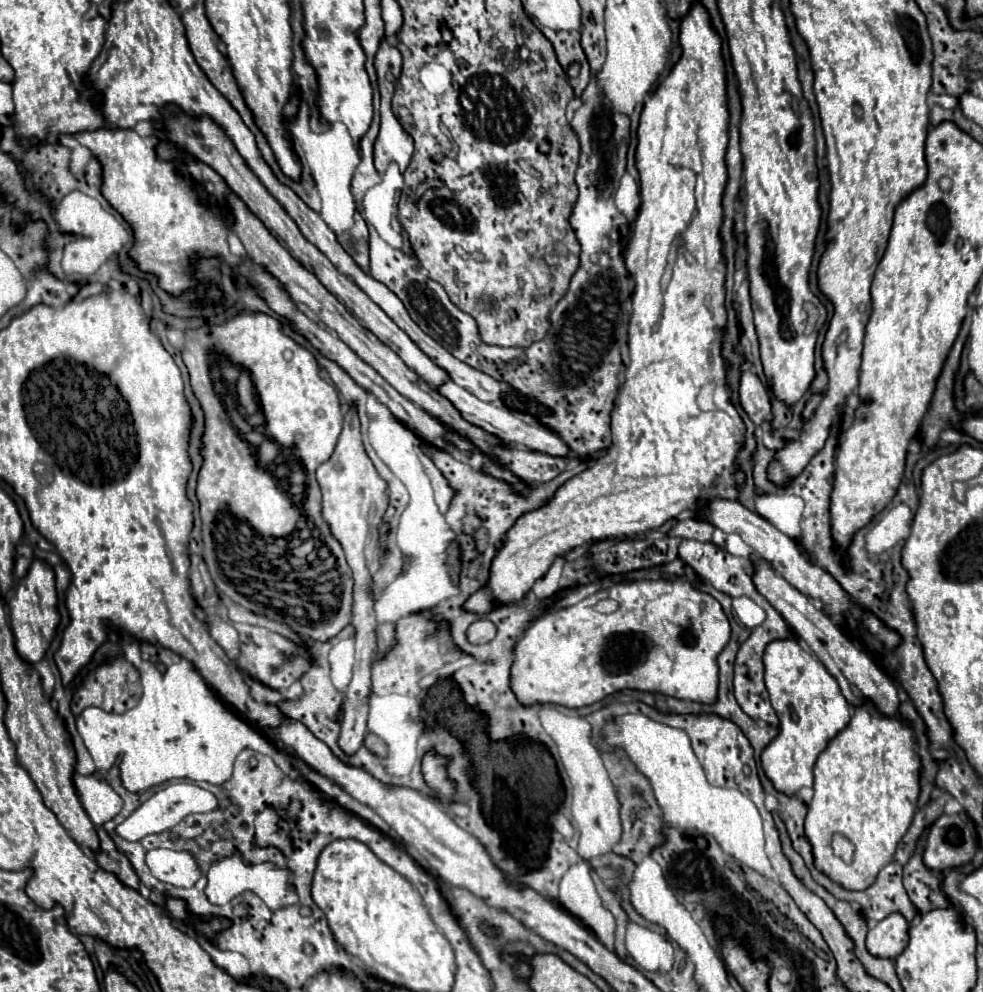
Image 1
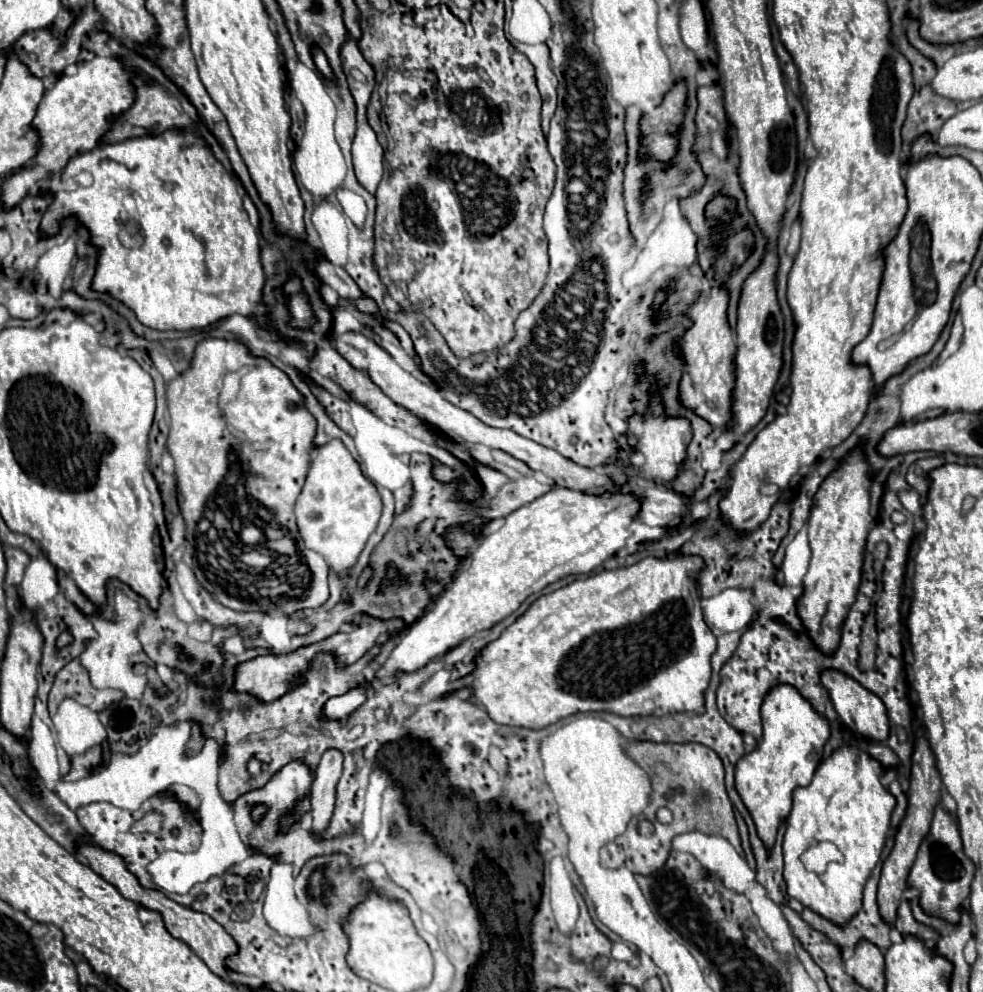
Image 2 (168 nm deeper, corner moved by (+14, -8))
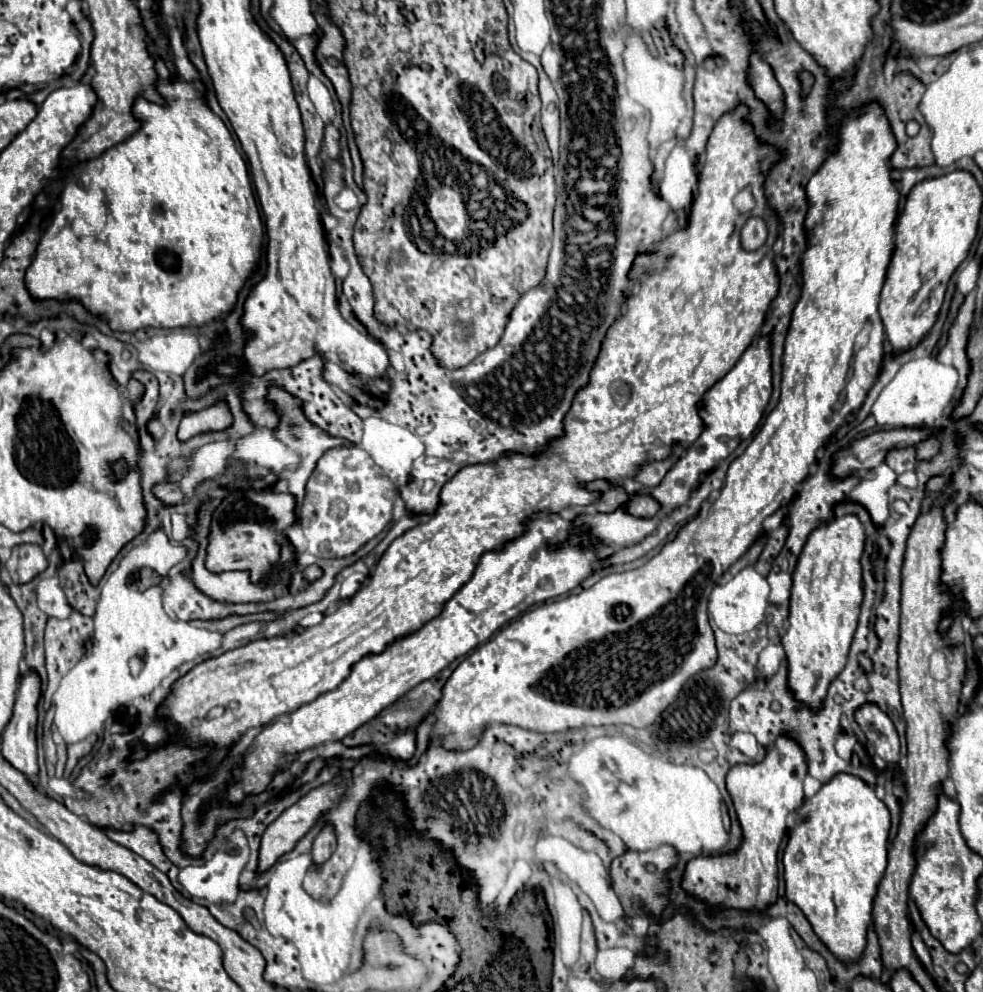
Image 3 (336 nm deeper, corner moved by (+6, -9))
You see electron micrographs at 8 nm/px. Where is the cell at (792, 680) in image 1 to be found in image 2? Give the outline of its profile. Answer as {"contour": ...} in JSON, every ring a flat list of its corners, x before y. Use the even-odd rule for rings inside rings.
{"contour":[[788,684,772,688,764,698,762,724,764,736,758,748,736,762,734,786,754,820,758,838,764,842,766,850,770,850,780,822,790,814,794,788,810,784,814,768,818,768,822,760,822,748,830,738,830,724,810,708,810,702,804,700,794,686]]}

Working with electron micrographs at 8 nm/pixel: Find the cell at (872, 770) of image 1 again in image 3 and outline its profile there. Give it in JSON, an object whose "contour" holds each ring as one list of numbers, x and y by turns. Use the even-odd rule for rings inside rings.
{"contour":[[838,773,828,783,824,783,816,795,806,797,796,813,798,823,790,833,782,859,786,897,804,911,816,935,838,959,854,961,862,955,862,949,866,945,866,929,872,921,872,901,886,869,890,811,886,803,876,797,874,787,864,779,850,773]]}

